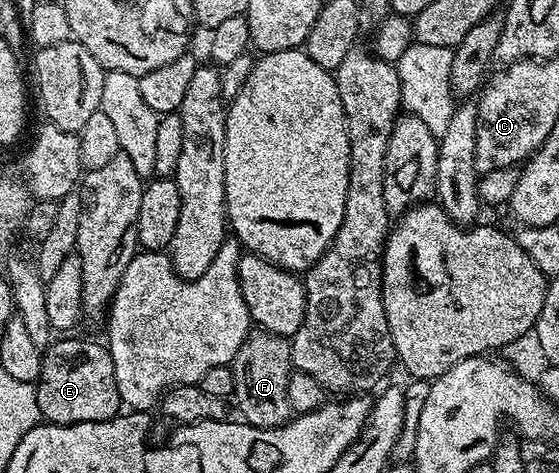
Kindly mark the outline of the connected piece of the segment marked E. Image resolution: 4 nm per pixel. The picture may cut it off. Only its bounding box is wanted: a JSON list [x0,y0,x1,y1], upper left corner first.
[35,336,123,426]

